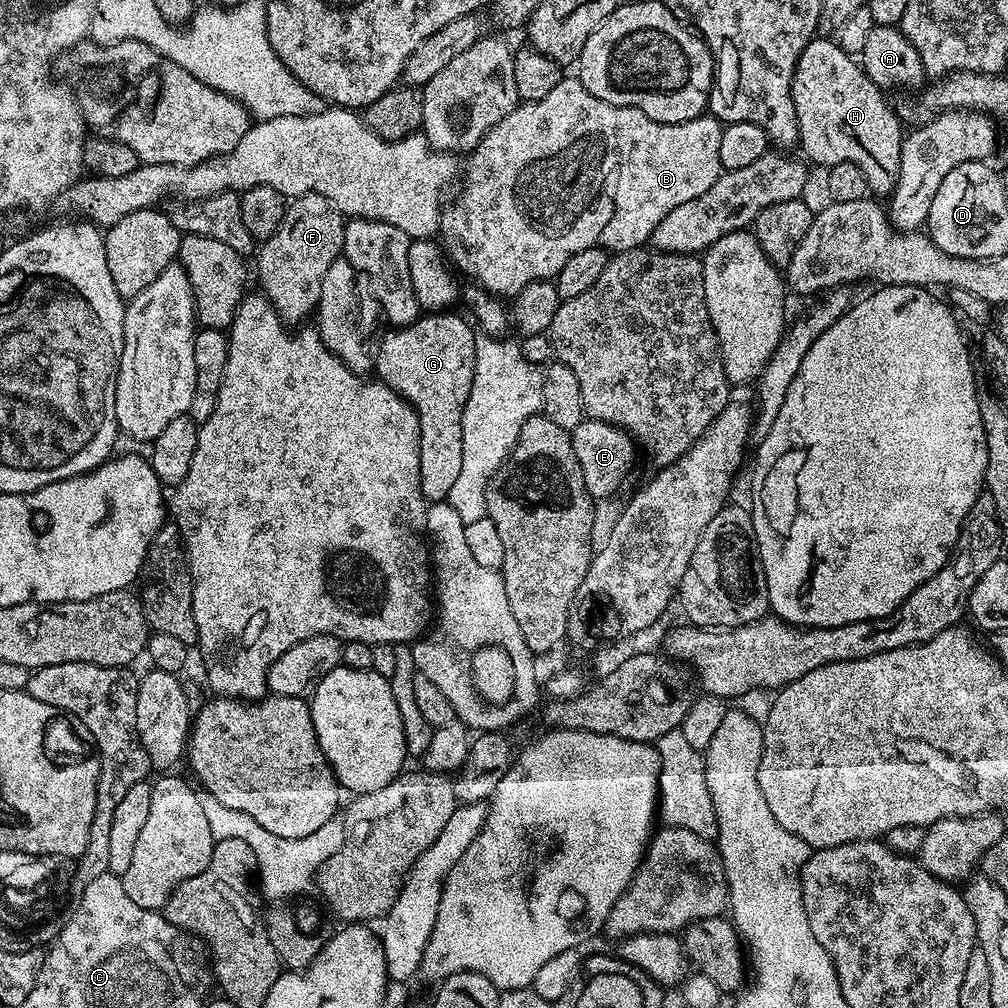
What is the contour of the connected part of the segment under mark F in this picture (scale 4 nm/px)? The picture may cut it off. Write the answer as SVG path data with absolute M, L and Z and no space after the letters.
M308 192L304 196L295 197L285 207L278 230L274 230L271 238L259 245L260 257L256 260L254 276L255 279L256 276L260 279L259 291L274 306L274 310L285 324L299 325L307 321L304 320L307 316L309 319L315 313L322 294L322 278L330 267L330 262L334 262L343 253L345 223L346 217L338 211L332 201L327 200L325 196L319 196L316 192Z

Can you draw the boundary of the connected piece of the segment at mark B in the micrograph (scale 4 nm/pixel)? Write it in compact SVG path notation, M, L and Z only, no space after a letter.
M561 78L558 86L546 94L546 98L529 100L517 104L516 108L502 122L498 122L487 132L475 148L471 149L466 163L462 168L462 184L464 180L464 189L460 192L460 197L456 201L445 207L440 214L439 239L442 241L442 247L446 253L447 259L461 273L465 272L469 276L469 281L475 282L479 287L491 292L494 296L501 298L514 298L530 282L539 280L552 280L566 266L569 258L574 258L574 254L579 254L581 250L590 250L591 248L603 248L609 253L625 252L631 248L638 248L647 245L654 234L654 226L670 214L677 206L682 206L682 202L691 202L694 198L706 194L714 182L718 182L721 174L720 158L718 150L721 149L722 130L724 124L717 120L711 114L705 114L687 120L681 124L667 124L658 122L637 108L627 108L626 106L614 106L610 102L602 102L602 98L594 98L586 86L582 86L579 78Z

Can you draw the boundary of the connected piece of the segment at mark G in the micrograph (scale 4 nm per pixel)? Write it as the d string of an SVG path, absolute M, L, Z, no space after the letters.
M428 312L405 328L388 330L392 332L381 338L380 349L374 352L375 375L416 411L420 454L432 460L455 461L462 454L462 410L474 382L477 333L467 319L454 313Z

